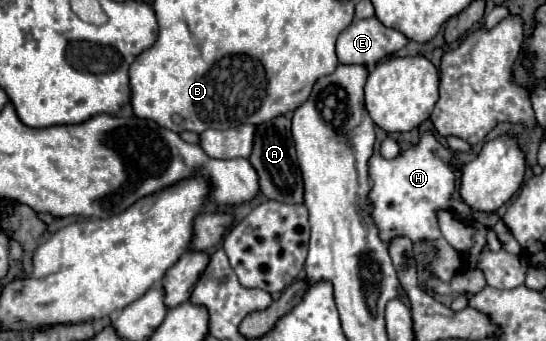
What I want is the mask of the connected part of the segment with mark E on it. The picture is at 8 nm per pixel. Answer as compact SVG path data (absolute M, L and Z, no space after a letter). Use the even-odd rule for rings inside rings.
M375 17L353 21L337 37L337 57L345 65L375 67L377 61L389 57L407 45L407 37L395 29L387 29Z

